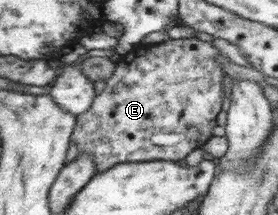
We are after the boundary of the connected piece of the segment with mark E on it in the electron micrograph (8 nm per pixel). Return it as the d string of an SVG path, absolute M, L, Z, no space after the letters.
M196 38L167 40L150 46L137 46L120 55L105 87L89 111L76 116L71 140L78 154L88 154L95 161L96 174L125 162L168 160L181 162L197 146L207 142L215 126L215 116L221 110L221 69L215 66L217 50L210 42Z

